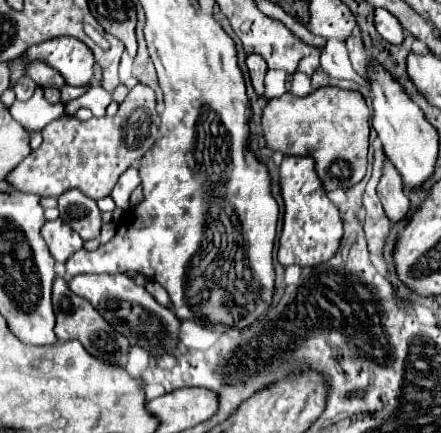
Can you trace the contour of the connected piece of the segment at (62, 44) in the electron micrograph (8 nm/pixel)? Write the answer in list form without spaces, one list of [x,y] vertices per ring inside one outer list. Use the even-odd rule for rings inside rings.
[[[59,36],[47,42],[41,42],[29,52],[27,60],[43,60],[57,72],[61,72],[71,86],[87,84],[93,76],[93,52],[73,36]]]

